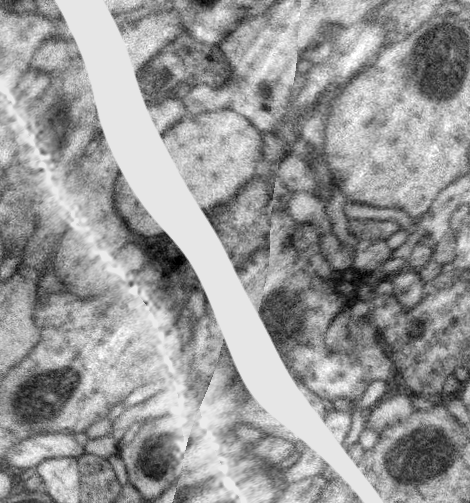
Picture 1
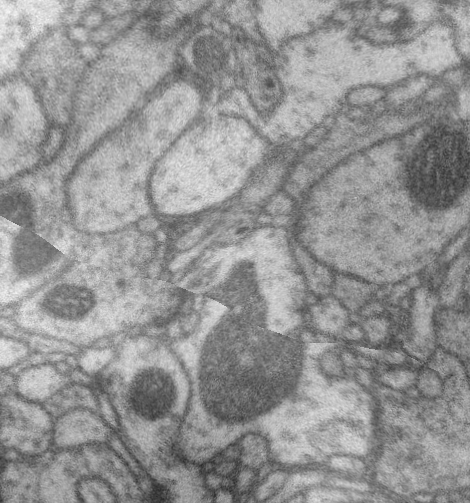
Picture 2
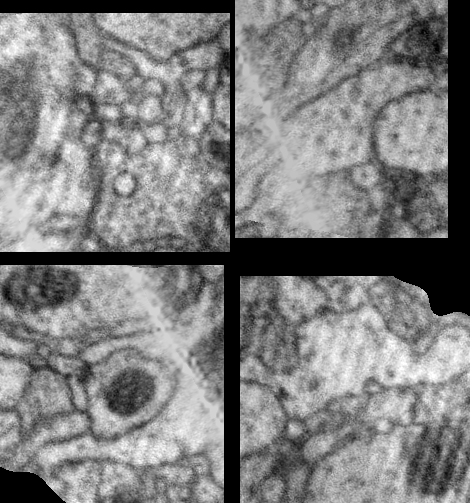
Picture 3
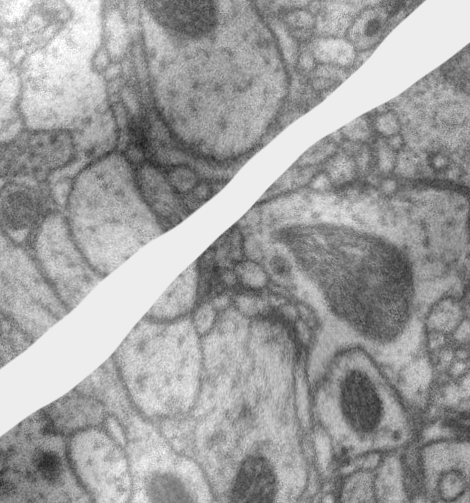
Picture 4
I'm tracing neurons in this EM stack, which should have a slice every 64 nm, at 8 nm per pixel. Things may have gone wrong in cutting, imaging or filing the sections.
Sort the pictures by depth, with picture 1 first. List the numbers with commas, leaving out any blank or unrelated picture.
1, 3, 4, 2

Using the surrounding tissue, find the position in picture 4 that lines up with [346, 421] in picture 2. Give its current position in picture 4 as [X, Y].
[438, 208]

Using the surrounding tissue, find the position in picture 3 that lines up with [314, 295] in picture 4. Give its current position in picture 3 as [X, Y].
[190, 329]

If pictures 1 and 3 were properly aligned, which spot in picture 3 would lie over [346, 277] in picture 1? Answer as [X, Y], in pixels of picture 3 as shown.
[78, 103]

